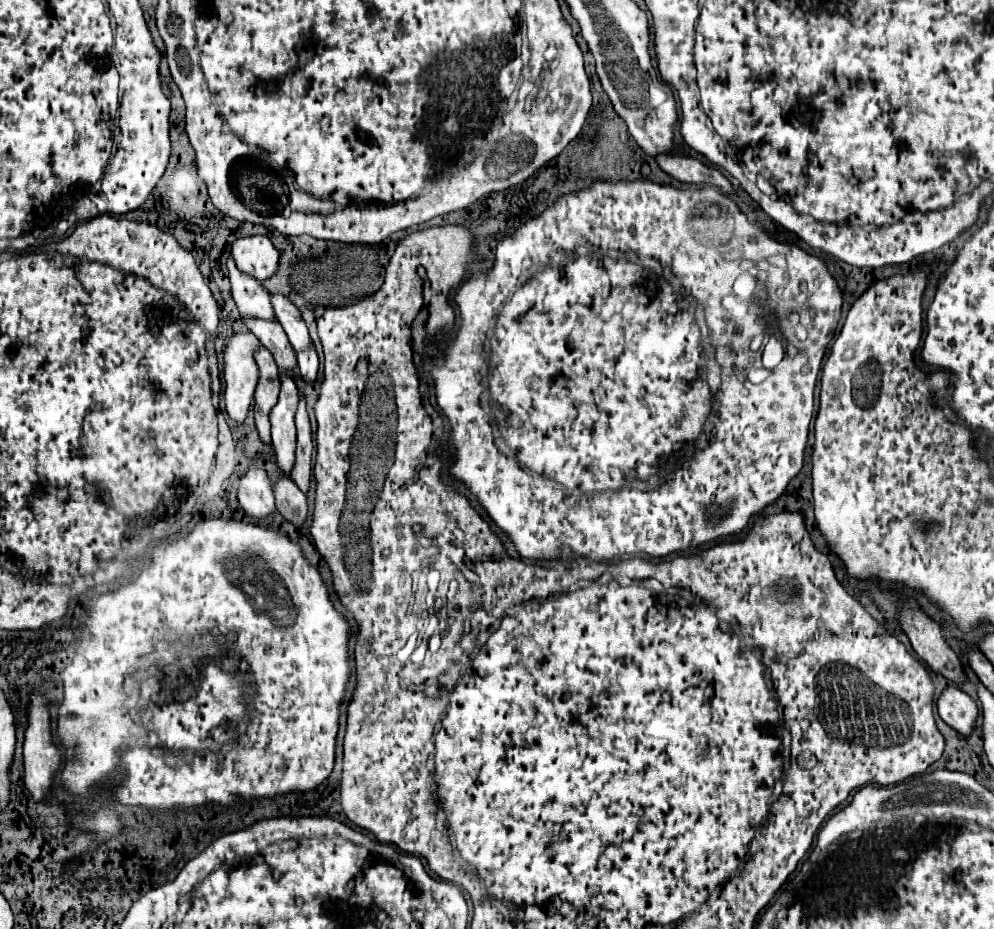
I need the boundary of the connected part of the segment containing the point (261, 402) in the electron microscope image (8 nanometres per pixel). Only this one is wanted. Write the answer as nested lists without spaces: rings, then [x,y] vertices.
[[[262,347],[256,353],[256,363],[260,367],[260,381],[256,389],[256,405],[254,405],[254,417],[256,417],[256,429],[260,433],[260,439],[266,445],[272,445],[270,441],[270,411],[276,405],[278,391],[280,391],[280,377],[278,377],[278,367],[272,359],[272,353]]]

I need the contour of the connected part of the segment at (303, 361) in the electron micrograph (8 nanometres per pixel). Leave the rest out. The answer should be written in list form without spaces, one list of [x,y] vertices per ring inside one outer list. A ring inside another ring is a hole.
[[[306,349],[298,355],[298,373],[306,383],[314,383],[318,377],[318,355],[314,349]]]

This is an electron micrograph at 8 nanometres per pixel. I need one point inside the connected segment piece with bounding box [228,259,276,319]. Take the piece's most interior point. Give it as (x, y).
(252, 300)

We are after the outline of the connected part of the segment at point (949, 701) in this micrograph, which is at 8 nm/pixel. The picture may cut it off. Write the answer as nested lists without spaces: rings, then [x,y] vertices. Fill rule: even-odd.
[[[948,687],[938,699],[938,715],[964,737],[970,737],[978,719],[978,705],[958,687]]]

